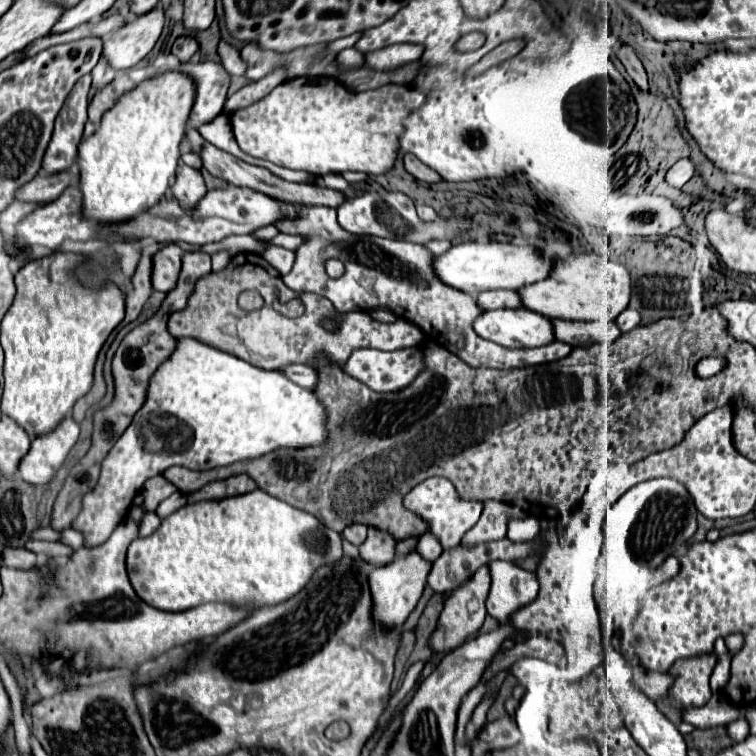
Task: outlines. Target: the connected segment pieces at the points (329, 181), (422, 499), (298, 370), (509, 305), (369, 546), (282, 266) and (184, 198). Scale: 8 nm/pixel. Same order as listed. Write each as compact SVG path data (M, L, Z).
M341 175L317 177L313 183L315 183L315 185L321 185L321 187L327 187L327 189L337 189L339 193L347 193L347 191L349 191L349 183L347 183Z
M429 477L423 483L419 483L417 487L413 487L405 495L403 505L411 513L415 513L423 521L427 521L427 525L429 525L427 533L433 533L439 539L439 543L443 545L443 549L457 547L461 543L461 537L479 521L479 515L483 511L483 503L481 501L469 501L469 499L459 497L455 487L443 477Z
M289 365L289 369L281 369L281 371L285 371L285 375L293 383L297 383L297 385L301 385L305 389L315 389L317 383L319 383L317 371L313 367L309 367L309 365Z
M491 289L491 291L481 291L475 297L477 307L489 311L489 309L513 309L513 307L521 307L521 301L517 299L515 291L507 291L507 289Z
M369 529L367 539L359 545L361 559L369 565L387 565L395 559L395 539L389 533L381 533L379 529Z
M267 247L265 253L263 253L263 259L267 263L271 263L279 271L280 275L284 276L291 271L295 255L293 255L293 251L287 251L283 247Z
M187 165L177 173L177 181L171 187L171 195L179 201L179 205L185 211L193 211L197 207L197 203L205 197L205 193L207 193L207 189L205 189L201 173Z

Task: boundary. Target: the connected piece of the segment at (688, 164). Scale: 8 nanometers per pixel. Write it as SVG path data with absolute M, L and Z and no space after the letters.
M681 159L677 161L667 173L665 173L665 183L671 185L671 187L677 187L681 189L695 173L695 165L691 159Z

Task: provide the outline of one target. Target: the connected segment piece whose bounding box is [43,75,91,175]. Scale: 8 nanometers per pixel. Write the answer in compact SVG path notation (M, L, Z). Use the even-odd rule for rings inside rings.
M85 75L81 81L77 81L73 93L67 97L55 121L53 139L43 157L43 173L53 175L73 165L83 137L83 127L87 123L89 87L91 87L91 75Z

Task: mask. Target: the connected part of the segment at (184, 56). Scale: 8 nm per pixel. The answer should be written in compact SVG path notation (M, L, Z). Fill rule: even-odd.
M179 37L175 43L173 43L173 49L171 53L175 57L179 57L181 63L187 63L195 53L199 53L199 45L193 37Z

